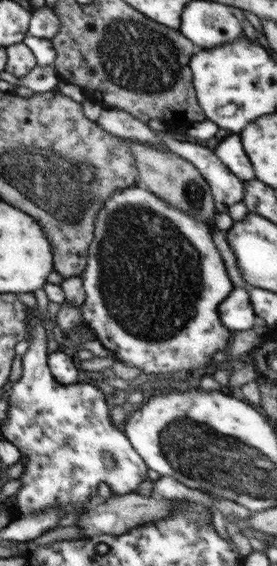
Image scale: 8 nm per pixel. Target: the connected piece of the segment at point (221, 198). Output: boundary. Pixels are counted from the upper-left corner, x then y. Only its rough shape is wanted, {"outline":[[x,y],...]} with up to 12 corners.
{"outline":[[156,132],[171,152],[192,162],[210,185],[215,212],[242,201],[246,186],[214,151]]}

